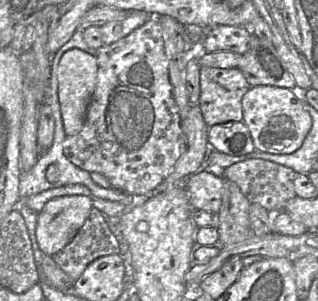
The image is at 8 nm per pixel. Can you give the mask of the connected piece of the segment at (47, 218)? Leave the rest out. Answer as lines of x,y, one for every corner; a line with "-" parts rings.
61,196
56,197
44,205
38,213
36,238
41,251
52,256
62,250
76,235
84,224
92,208
92,196

